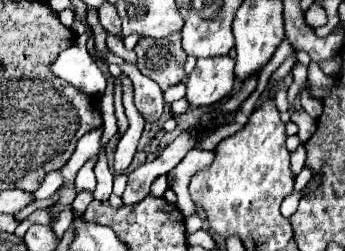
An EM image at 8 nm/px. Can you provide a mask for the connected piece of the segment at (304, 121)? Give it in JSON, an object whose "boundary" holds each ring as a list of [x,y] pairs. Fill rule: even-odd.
{"boundary":[[[300,96],[296,98],[296,114],[292,114],[292,122],[296,122],[296,126],[298,126],[298,138],[302,142],[306,142],[314,134],[314,130],[316,130],[316,120],[310,118],[302,110],[302,106],[300,106]]]}

